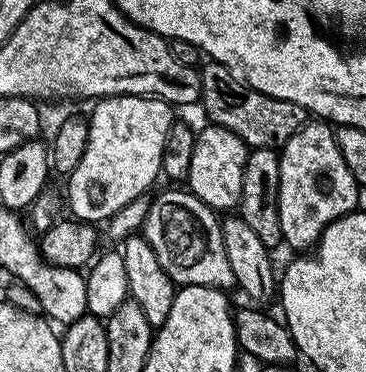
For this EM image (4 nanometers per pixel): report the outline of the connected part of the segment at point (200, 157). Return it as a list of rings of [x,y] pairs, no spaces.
[[[206,124],[203,130],[197,131],[192,148],[192,168],[188,168],[185,185],[191,194],[196,195],[205,206],[215,212],[230,212],[242,201],[244,188],[244,164],[248,147],[236,132],[228,132],[228,128]]]

